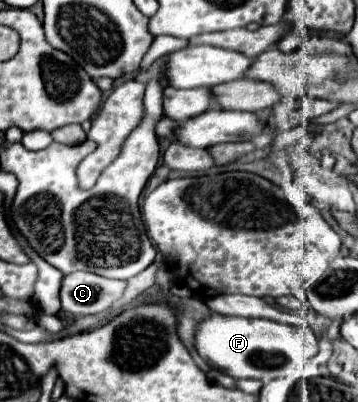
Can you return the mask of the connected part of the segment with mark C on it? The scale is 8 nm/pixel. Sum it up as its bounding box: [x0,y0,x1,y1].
[61,272,125,316]

